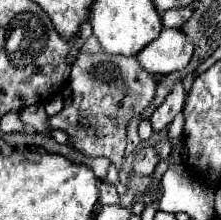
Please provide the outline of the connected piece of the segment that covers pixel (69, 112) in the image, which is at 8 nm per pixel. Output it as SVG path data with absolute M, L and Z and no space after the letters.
M85 41L77 61L71 67L69 85L73 101L63 107L63 111L49 117L49 125L65 131L69 135L67 145L75 151L87 157L107 157L113 161L117 171L121 171L127 145L127 123L153 103L157 79L153 73L147 73L135 57L109 55L97 41L93 47L89 47L89 43L91 41Z

